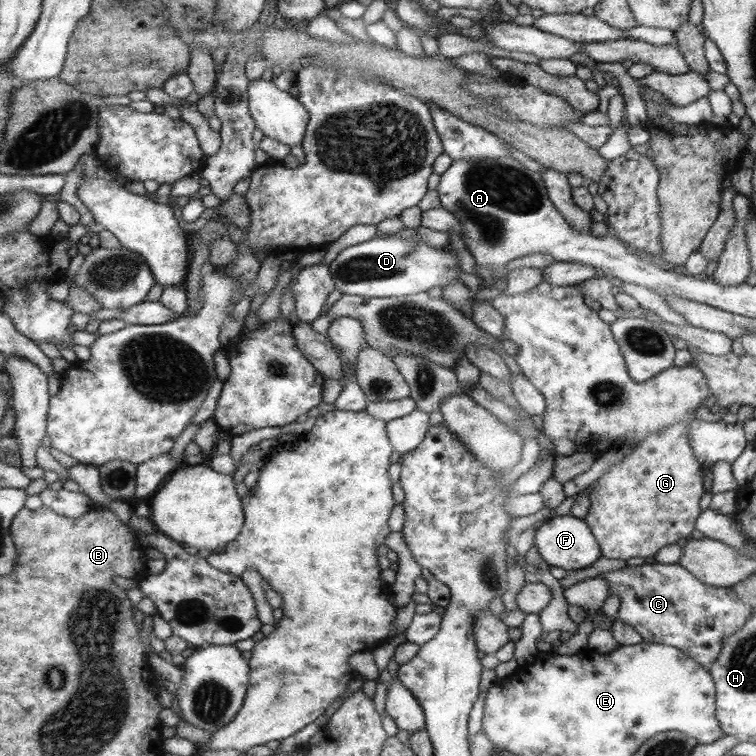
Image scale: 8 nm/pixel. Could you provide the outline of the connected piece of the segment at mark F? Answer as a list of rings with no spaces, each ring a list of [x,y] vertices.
[[[572,515],[551,517],[541,524],[534,534],[537,553],[549,567],[555,566],[565,571],[574,571],[591,566],[602,556],[600,546],[588,524],[583,519],[574,518]]]

